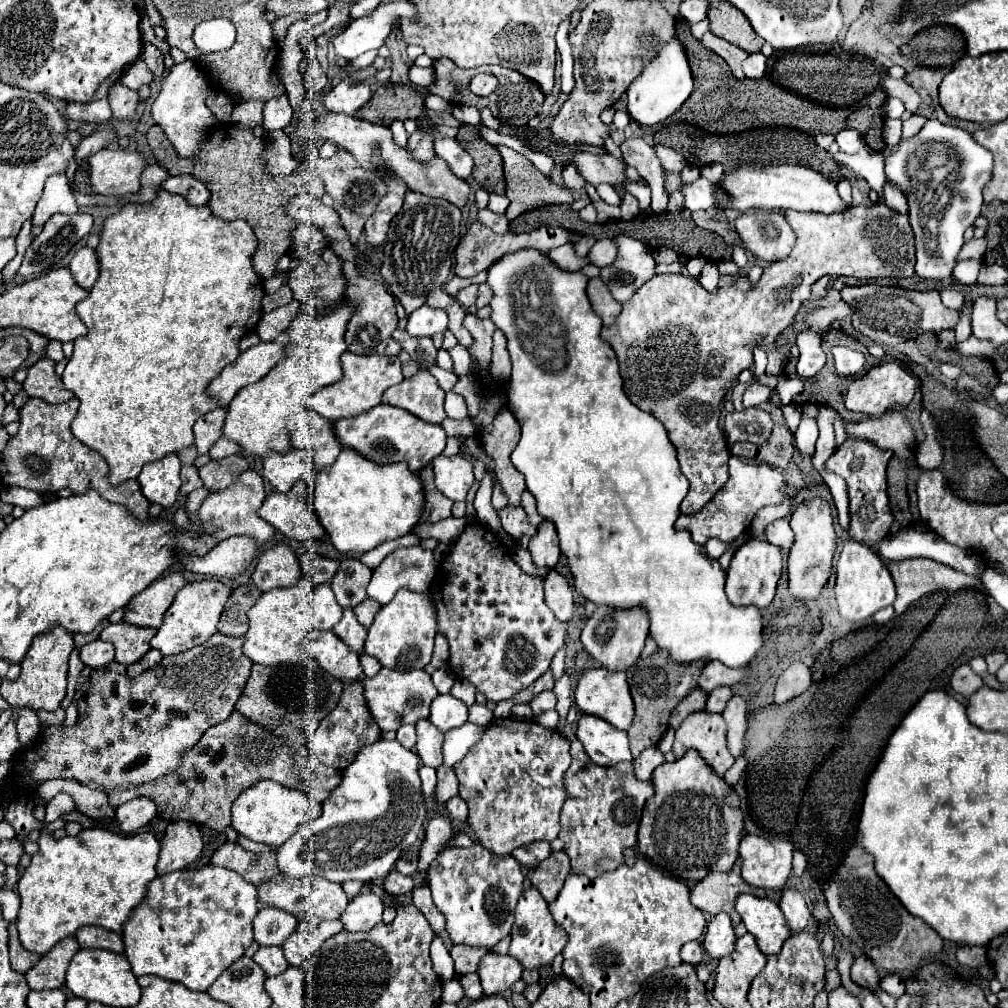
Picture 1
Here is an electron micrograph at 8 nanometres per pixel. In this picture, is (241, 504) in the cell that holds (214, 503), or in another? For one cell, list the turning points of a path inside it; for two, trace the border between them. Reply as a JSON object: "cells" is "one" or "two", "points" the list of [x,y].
{"cells":"one","points":[[228,506]]}

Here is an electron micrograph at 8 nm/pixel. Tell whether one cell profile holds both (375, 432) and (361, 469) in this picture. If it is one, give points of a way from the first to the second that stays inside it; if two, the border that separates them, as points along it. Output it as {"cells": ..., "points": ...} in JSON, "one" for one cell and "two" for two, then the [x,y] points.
{"cells":"two","points":[[342,447],[352,448],[354,451],[360,452],[364,459],[373,460],[373,462],[382,465],[403,461],[408,464],[411,472],[418,473]]}

